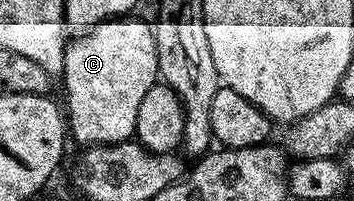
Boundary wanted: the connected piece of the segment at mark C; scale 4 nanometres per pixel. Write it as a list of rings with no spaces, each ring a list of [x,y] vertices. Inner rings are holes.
[[[136,17],[108,19],[91,33],[67,44],[64,49],[64,91],[68,94],[66,103],[66,127],[81,143],[81,148],[103,147],[113,143],[127,143],[136,134],[138,121],[138,105],[142,105],[142,97],[150,93],[150,89],[158,82],[158,53],[156,52],[156,36],[153,28],[148,27]]]

